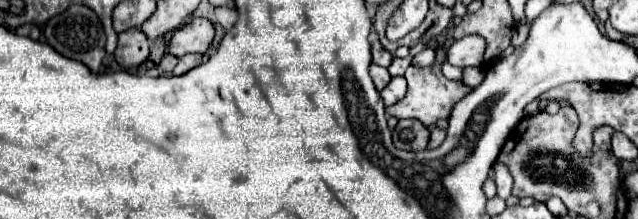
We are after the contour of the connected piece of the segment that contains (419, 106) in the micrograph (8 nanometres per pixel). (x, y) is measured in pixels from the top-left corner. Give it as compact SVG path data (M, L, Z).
M438 51L436 53L436 63L432 67L414 67L414 65L410 65L406 69L406 73L410 73L410 77L406 77L408 93L406 93L406 97L402 101L398 101L396 105L388 107L390 115L394 115L396 119L418 119L426 127L434 125L438 119L448 119L454 103L458 99L462 99L470 91L470 87L464 85L462 81L450 81L450 79L446 79L442 75L442 71L440 71L442 57L444 57L444 53Z

